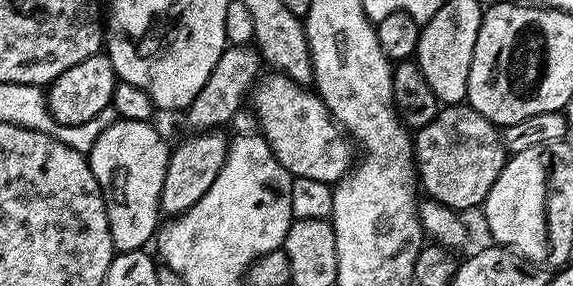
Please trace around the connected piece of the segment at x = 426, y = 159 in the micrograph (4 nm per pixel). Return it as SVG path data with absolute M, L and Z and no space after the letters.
M465 102L442 107L433 121L416 129L413 154L424 195L454 210L480 209L507 159L498 125Z

